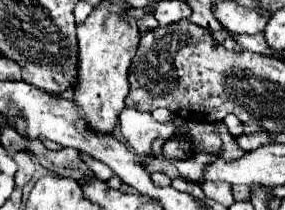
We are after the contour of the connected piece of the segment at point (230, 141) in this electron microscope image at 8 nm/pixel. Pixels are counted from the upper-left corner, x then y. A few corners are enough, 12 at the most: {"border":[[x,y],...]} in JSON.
{"border":[[217,121],[219,137],[223,137],[223,157],[225,161],[235,161],[243,151],[237,137],[227,131],[223,121]]}

